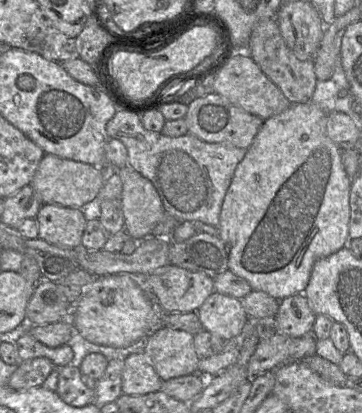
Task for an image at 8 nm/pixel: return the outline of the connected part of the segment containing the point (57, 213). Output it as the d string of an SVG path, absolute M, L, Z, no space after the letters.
M92 201L81 208L42 204L35 218L38 237L60 247L83 248L82 236L89 218L98 218L98 213L92 212Z

